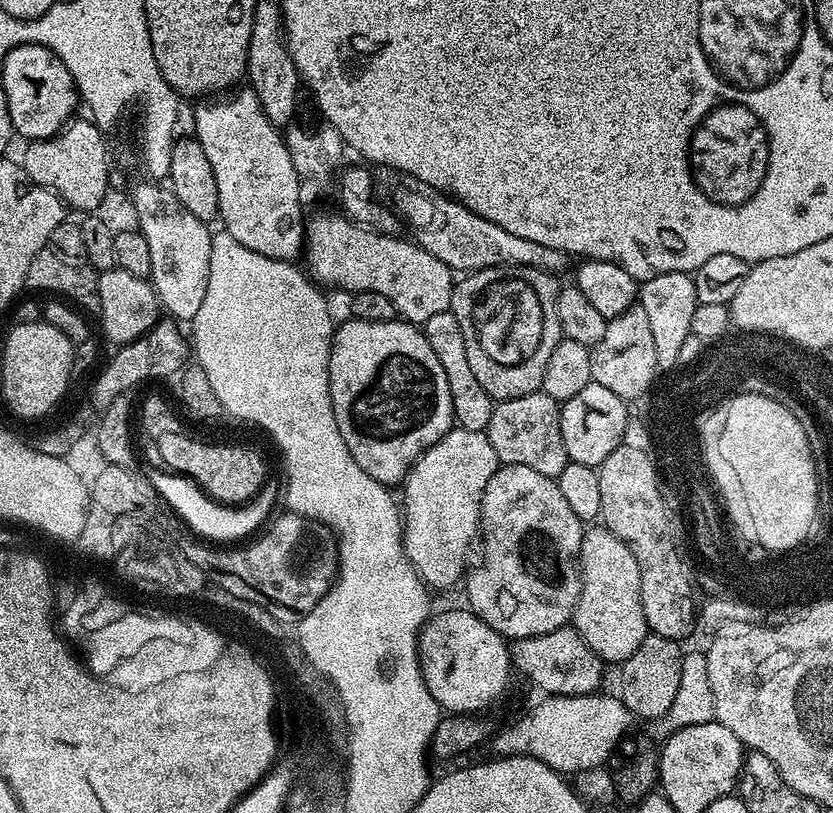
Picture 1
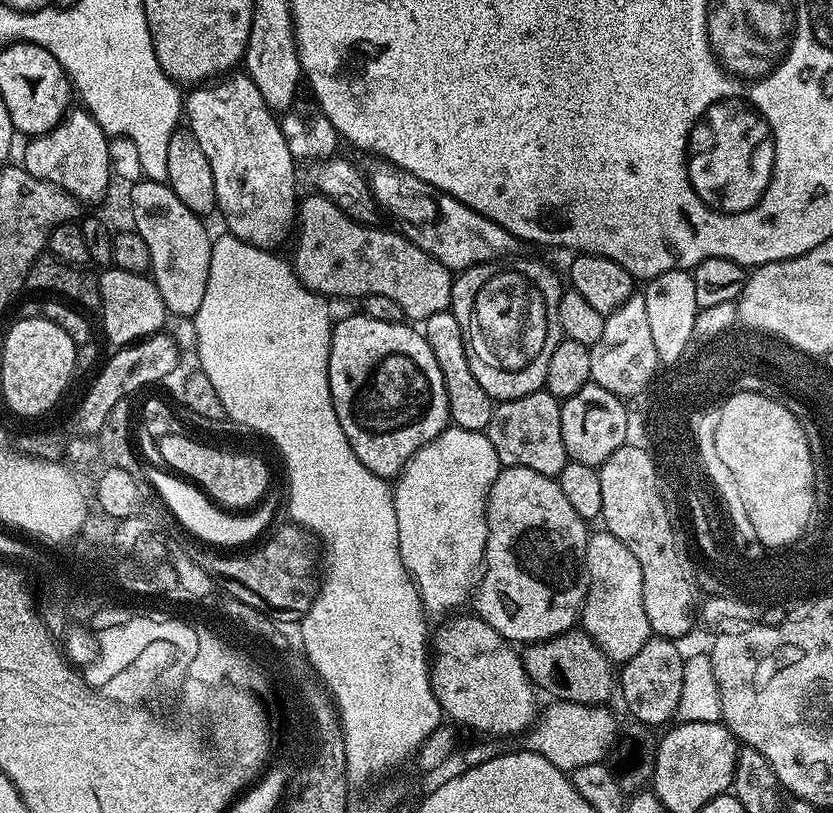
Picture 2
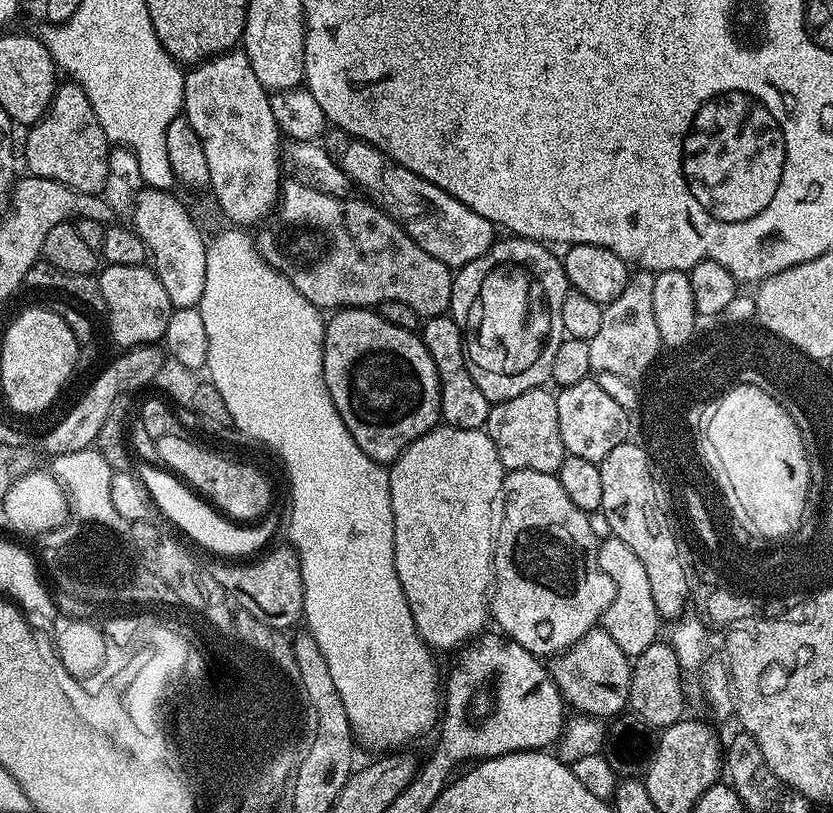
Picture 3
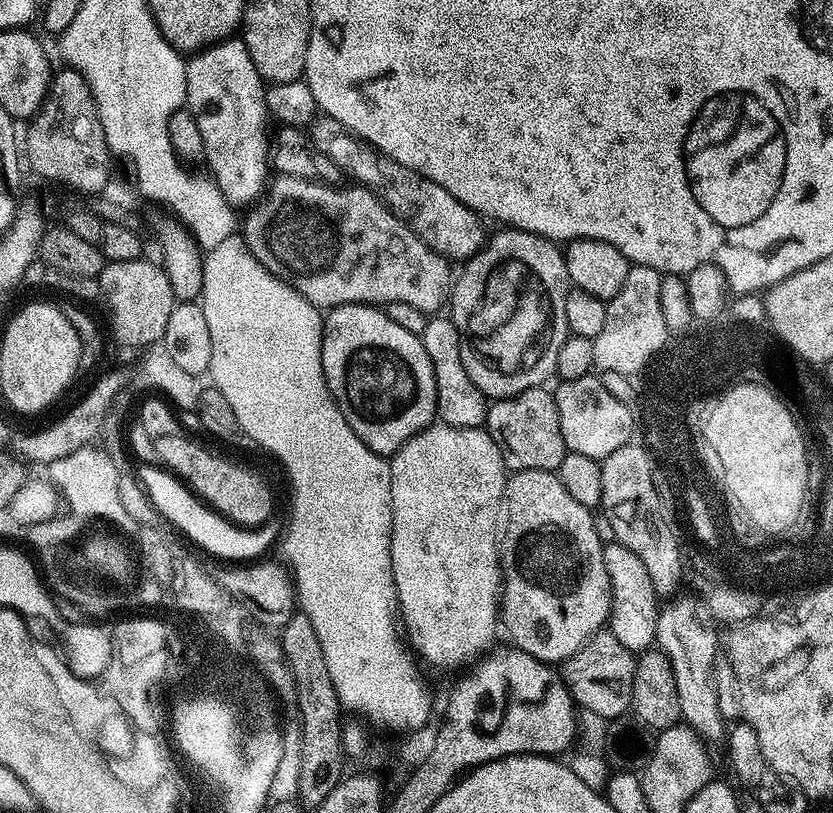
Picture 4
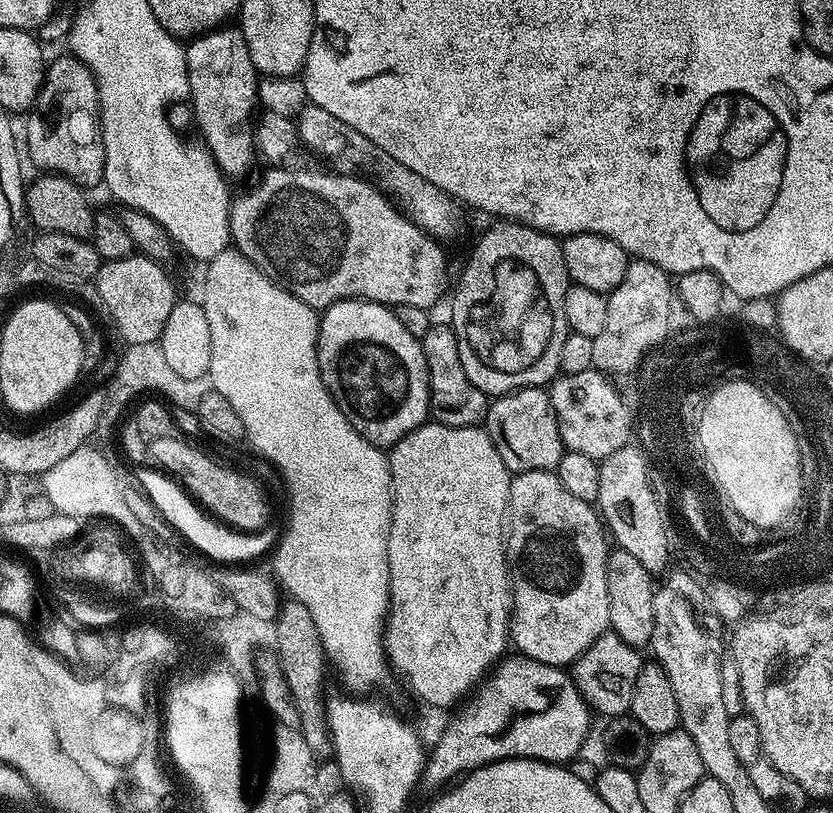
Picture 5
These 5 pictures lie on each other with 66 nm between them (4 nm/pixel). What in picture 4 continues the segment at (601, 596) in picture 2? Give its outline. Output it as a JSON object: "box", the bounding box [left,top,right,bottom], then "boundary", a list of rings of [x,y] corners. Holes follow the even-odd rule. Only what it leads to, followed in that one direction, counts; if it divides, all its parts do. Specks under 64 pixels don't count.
{"box":[604,542,658,654],"boundary":[[[615,542],[605,543],[604,561],[612,587],[612,610],[610,613],[610,630],[622,646],[634,654],[651,649],[656,644],[656,623],[658,622],[658,597],[646,566],[626,546]]]}

